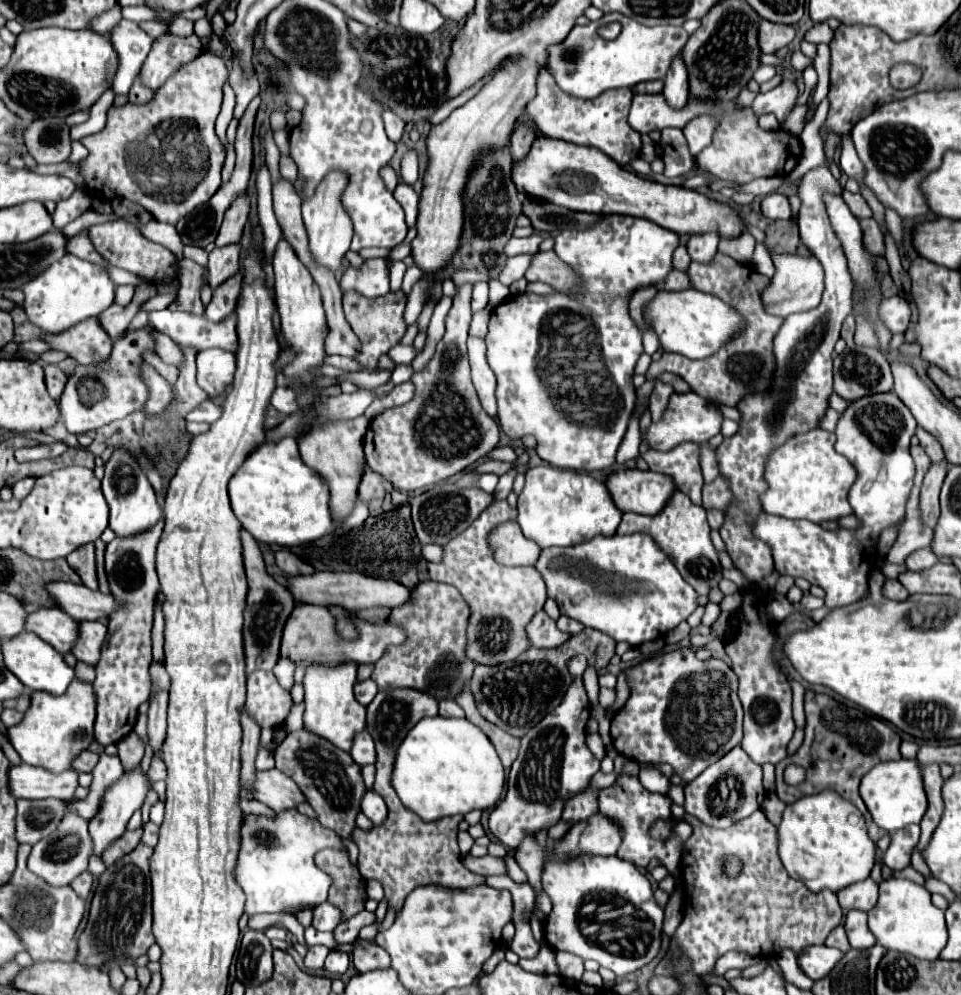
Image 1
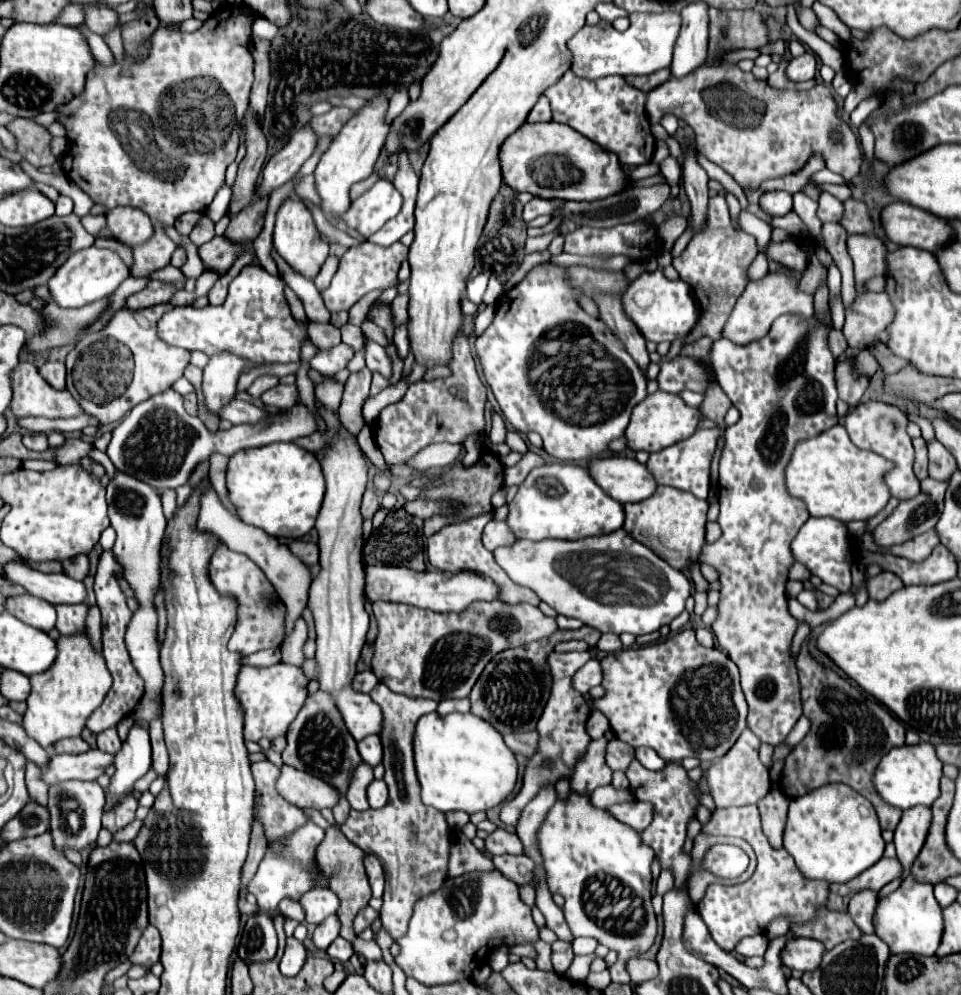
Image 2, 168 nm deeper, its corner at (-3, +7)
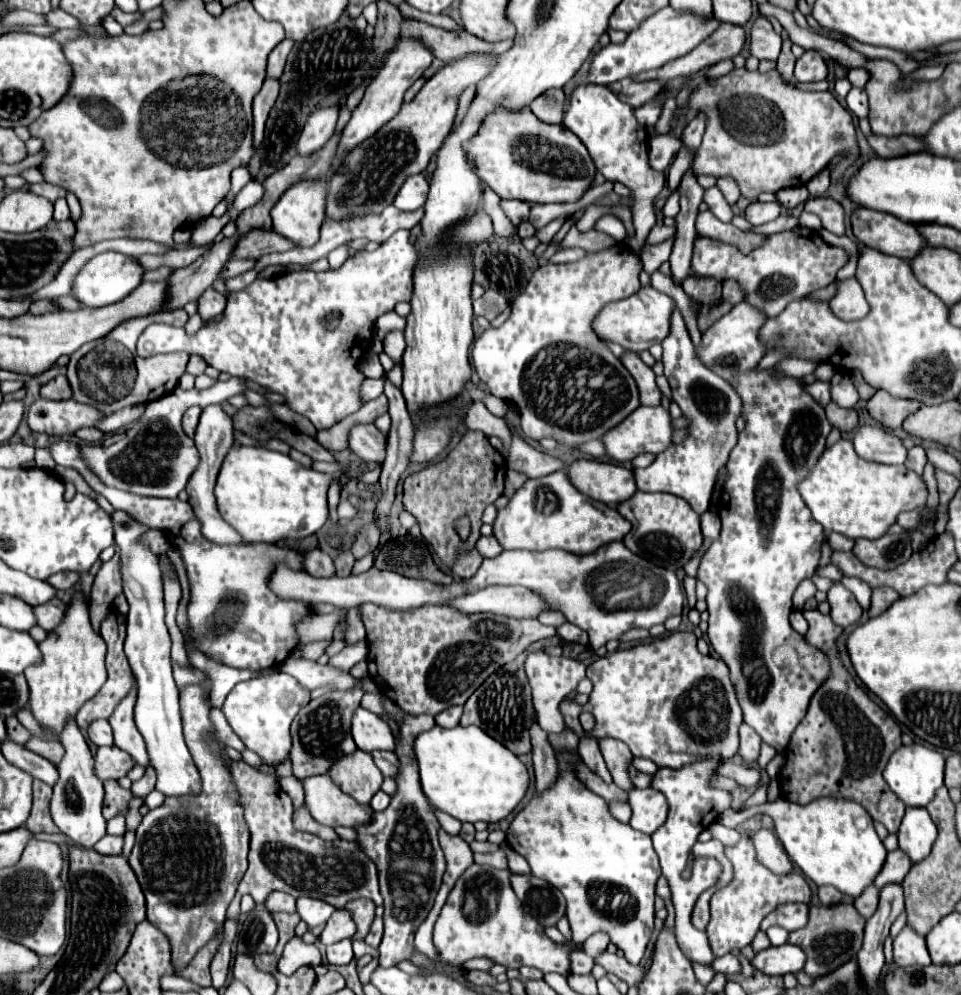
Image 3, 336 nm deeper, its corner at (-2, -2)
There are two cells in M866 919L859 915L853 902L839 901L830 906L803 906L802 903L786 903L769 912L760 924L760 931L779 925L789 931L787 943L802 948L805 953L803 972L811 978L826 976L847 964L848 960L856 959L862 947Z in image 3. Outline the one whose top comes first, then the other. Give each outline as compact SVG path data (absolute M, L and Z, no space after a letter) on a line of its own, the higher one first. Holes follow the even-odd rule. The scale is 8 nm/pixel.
M839 901L830 906L810 906L807 924L791 932L787 943L802 948L805 953L803 972L813 979L819 978L841 968L848 960L856 959L862 947L865 923L866 919L859 915L853 902Z
M786 903L779 905L774 911L769 912L760 924L760 931L766 931L771 926L779 925L789 933L803 928L808 920L808 906L802 903Z

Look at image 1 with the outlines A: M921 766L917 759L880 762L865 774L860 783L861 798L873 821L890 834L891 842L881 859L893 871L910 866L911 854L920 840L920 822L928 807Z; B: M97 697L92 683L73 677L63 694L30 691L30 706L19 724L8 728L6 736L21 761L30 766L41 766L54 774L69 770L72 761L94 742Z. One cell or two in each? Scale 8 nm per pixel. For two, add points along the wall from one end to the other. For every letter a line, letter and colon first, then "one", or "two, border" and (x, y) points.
A: two, border (919, 824), (905, 825), (889, 833)
B: one

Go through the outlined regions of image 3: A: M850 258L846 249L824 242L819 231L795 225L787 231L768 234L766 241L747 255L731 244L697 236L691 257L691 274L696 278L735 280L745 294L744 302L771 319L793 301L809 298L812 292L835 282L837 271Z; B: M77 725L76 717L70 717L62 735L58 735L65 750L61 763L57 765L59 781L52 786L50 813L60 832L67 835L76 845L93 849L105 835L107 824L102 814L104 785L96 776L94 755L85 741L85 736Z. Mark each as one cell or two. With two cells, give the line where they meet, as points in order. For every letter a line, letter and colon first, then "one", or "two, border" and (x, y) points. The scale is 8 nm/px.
A: one
B: one

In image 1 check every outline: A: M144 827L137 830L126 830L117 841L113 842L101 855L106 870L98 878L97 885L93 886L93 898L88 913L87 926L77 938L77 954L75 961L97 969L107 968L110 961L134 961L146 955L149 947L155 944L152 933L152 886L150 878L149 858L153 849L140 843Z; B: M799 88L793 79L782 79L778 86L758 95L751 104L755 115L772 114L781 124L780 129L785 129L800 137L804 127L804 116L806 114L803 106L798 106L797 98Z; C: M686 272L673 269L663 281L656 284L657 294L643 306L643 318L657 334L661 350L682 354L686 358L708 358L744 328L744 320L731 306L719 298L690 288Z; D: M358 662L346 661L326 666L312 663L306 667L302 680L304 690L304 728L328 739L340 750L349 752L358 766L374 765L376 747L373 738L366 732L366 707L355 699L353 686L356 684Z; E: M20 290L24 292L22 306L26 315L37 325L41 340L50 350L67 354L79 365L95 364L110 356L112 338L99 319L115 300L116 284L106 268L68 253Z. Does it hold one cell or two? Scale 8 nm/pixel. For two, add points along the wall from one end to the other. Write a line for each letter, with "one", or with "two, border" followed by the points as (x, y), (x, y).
A: two, border (139, 842), (133, 849), (106, 867)
B: one
C: two, border (689, 288), (687, 286), (678, 290), (660, 288), (658, 290)
D: two, border (365, 731), (361, 731), (353, 739), (350, 751)
E: two, border (98, 316), (86, 317), (59, 332), (41, 332)

